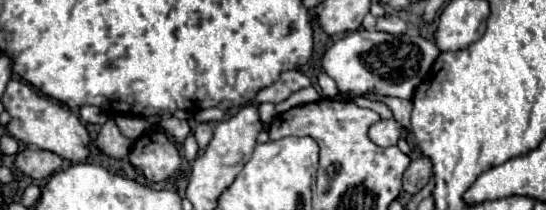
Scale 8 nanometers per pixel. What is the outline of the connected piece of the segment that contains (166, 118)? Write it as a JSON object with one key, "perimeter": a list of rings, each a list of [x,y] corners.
{"perimeter":[[[163,114],[159,126],[167,132],[167,136],[173,136],[175,142],[183,142],[185,136],[191,132],[187,120],[179,120],[179,118],[175,118],[173,114]]]}

